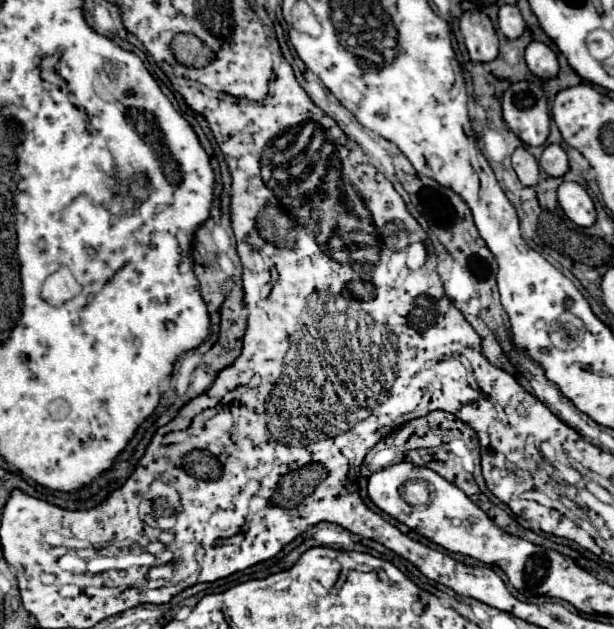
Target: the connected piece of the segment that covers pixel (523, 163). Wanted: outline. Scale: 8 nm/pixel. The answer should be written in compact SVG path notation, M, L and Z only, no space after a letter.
M516 148L514 154L512 154L512 166L520 178L522 184L526 186L534 186L538 184L538 178L540 178L540 168L538 168L538 162L532 154L526 152L526 148Z

